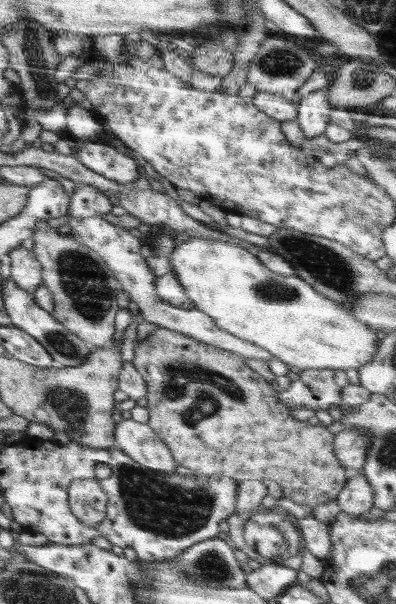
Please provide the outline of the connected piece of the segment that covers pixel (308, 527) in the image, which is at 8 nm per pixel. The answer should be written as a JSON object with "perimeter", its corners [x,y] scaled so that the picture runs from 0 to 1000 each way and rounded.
{"perimeter":[[[788,853],[750,859],[750,863],[773,911],[813,927],[831,922],[836,912],[831,869],[803,863]]]}

